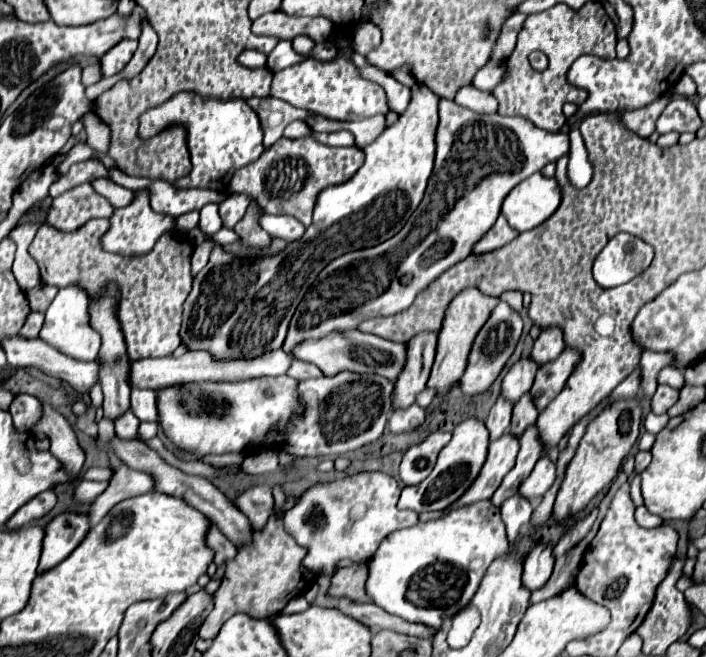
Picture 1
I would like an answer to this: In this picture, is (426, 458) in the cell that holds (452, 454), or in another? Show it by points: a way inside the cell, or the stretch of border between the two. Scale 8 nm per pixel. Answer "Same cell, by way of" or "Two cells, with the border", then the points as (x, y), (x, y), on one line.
Two cells, with the border (402, 486), (421, 484), (430, 475), (430, 472), (432, 472), (437, 464), (440, 452), (451, 440), (451, 432)

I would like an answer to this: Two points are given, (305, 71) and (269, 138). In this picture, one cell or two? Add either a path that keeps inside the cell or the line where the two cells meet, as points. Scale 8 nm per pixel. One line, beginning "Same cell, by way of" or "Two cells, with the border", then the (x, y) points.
Two cells, with the border (269, 95), (284, 100), (284, 102), (296, 108), (304, 109), (309, 113)

